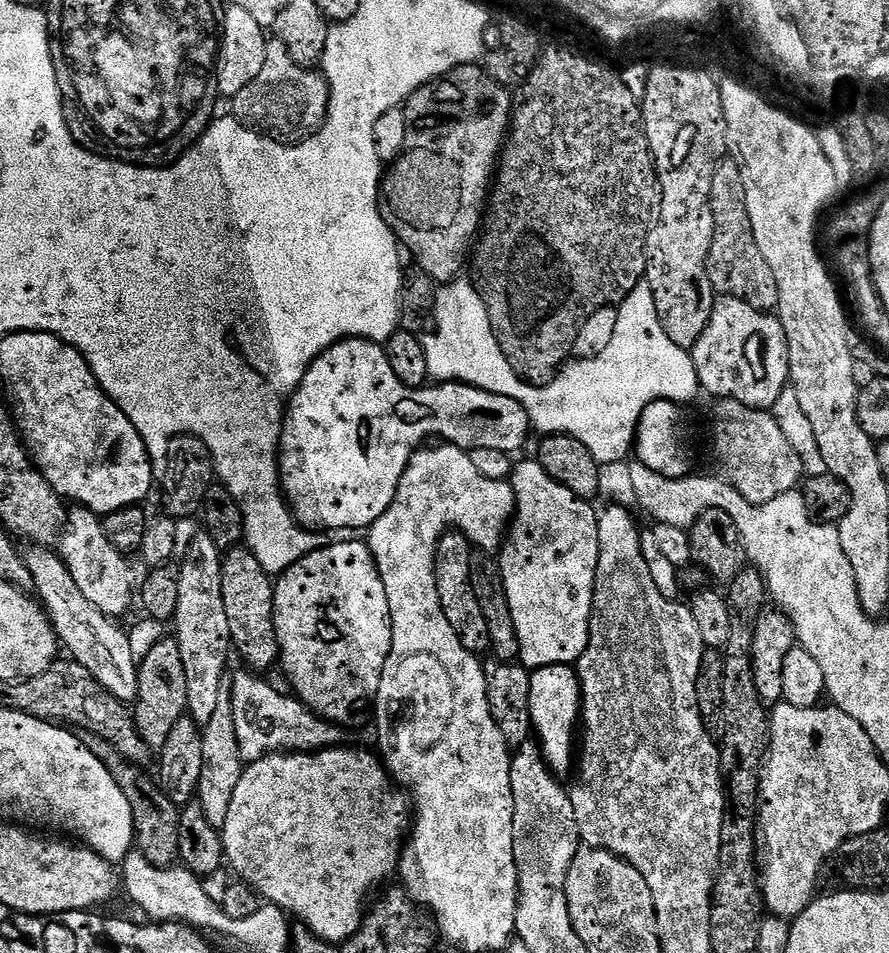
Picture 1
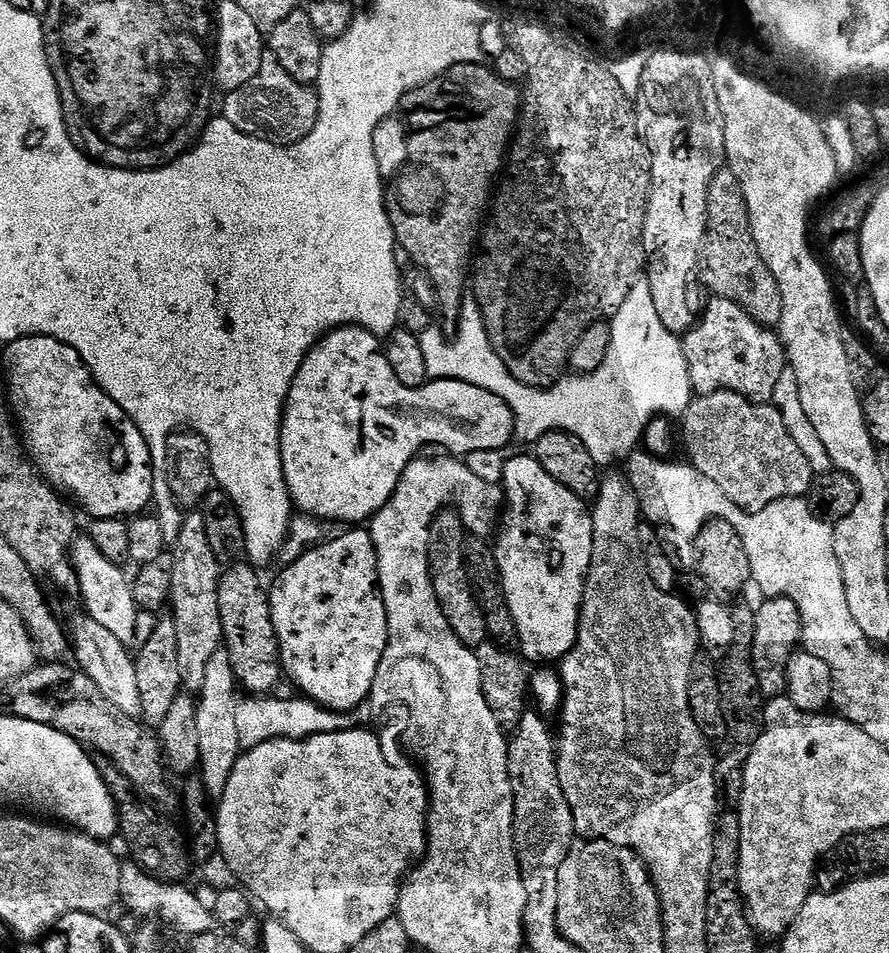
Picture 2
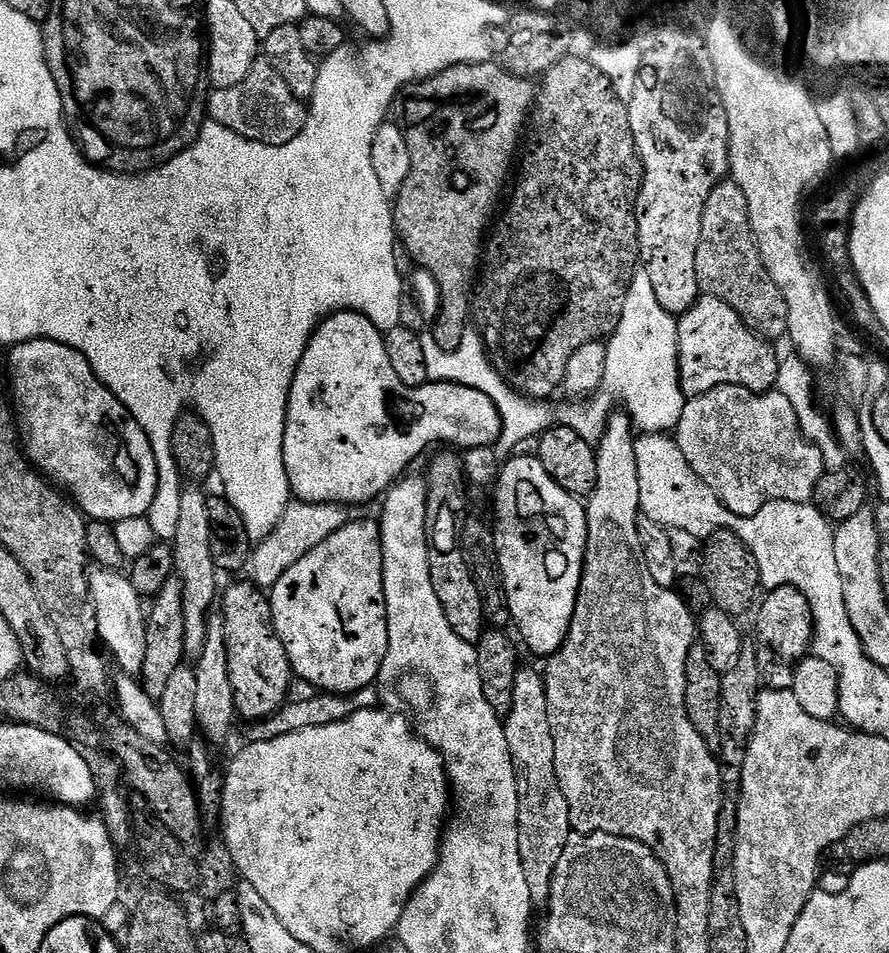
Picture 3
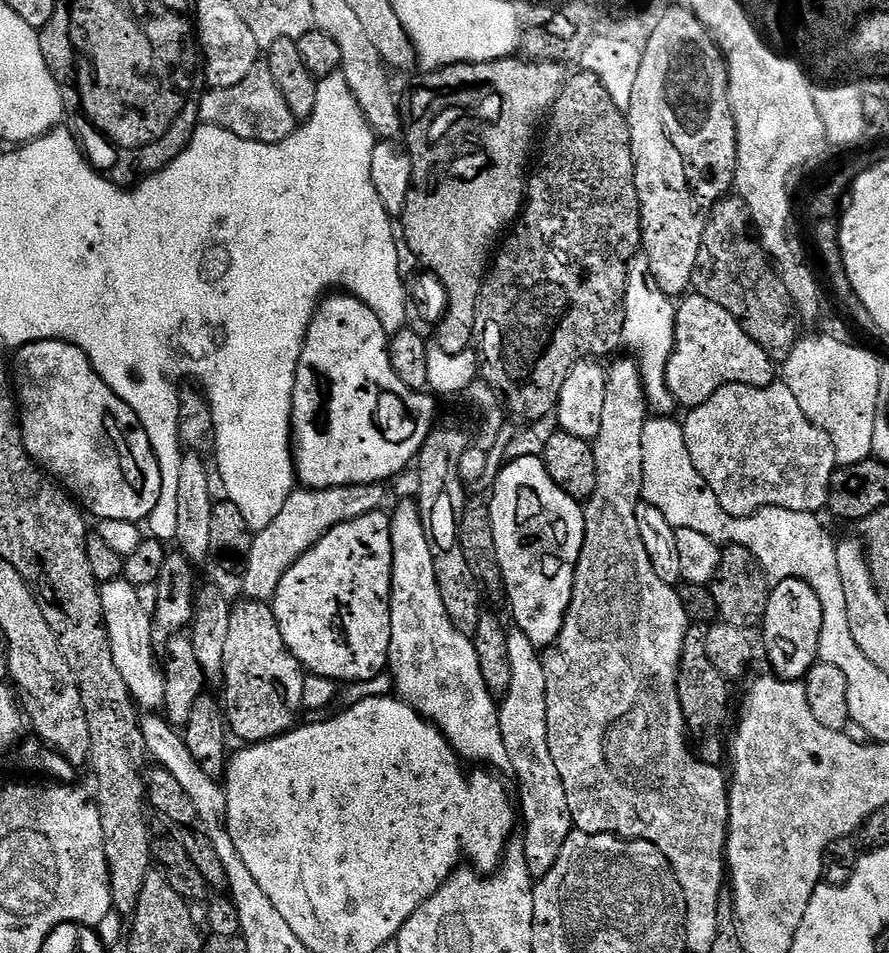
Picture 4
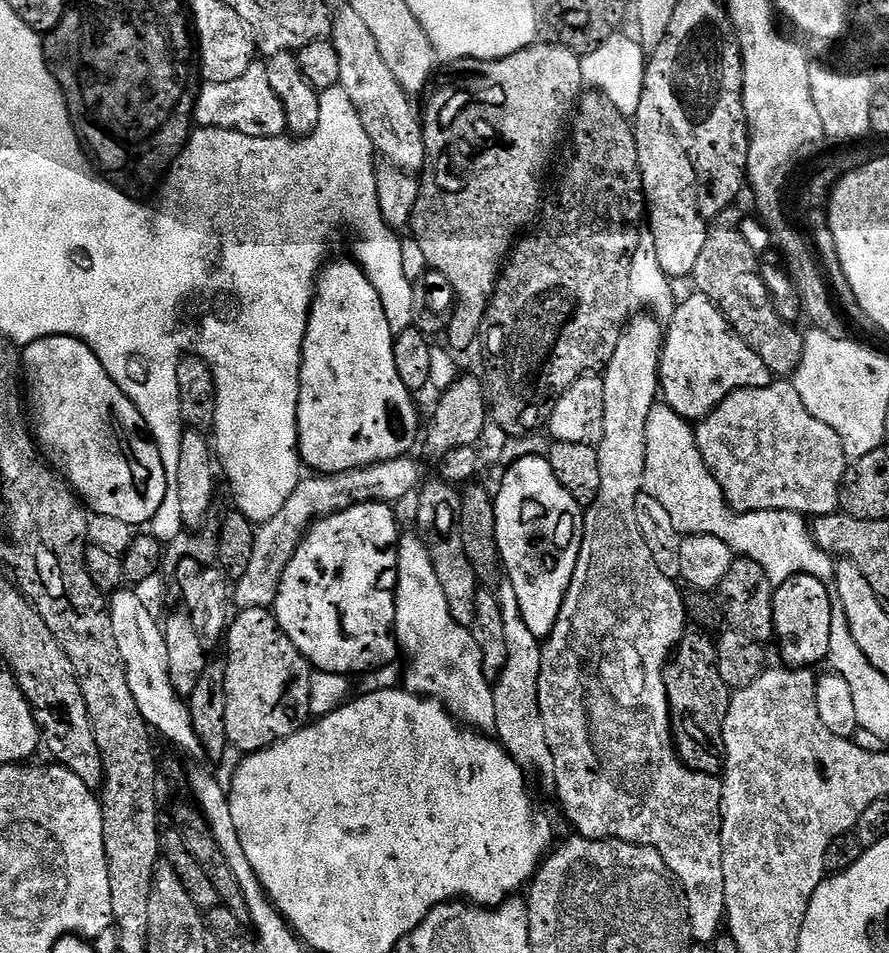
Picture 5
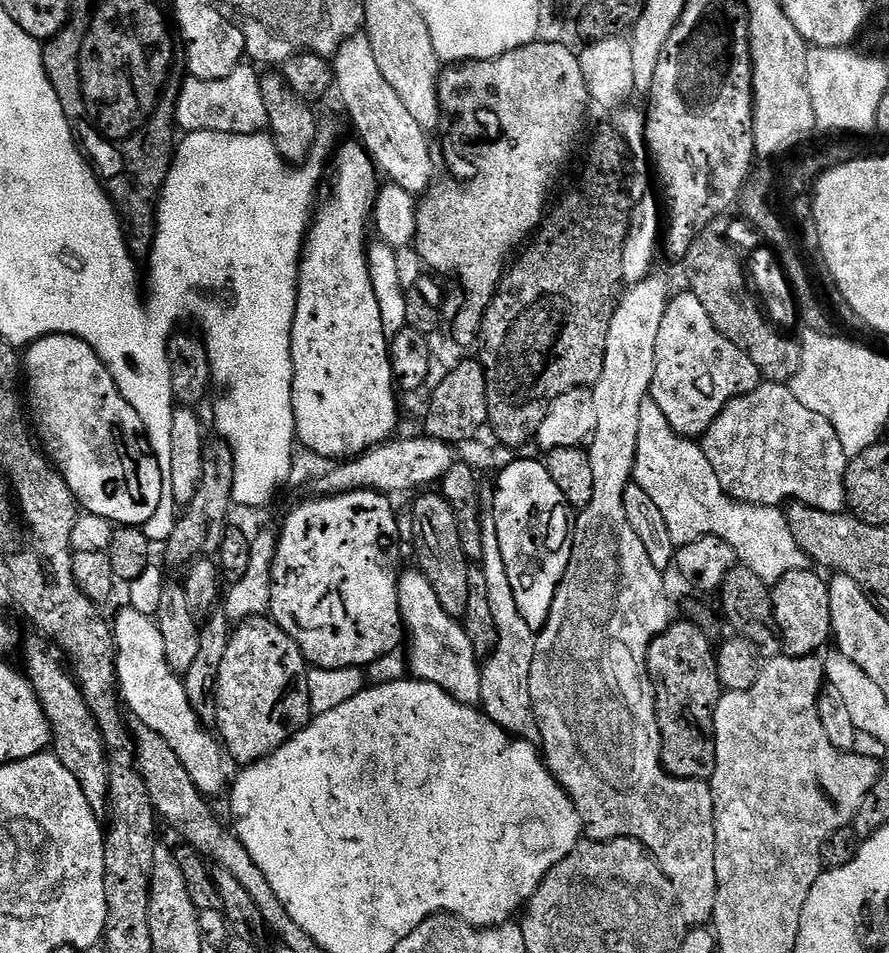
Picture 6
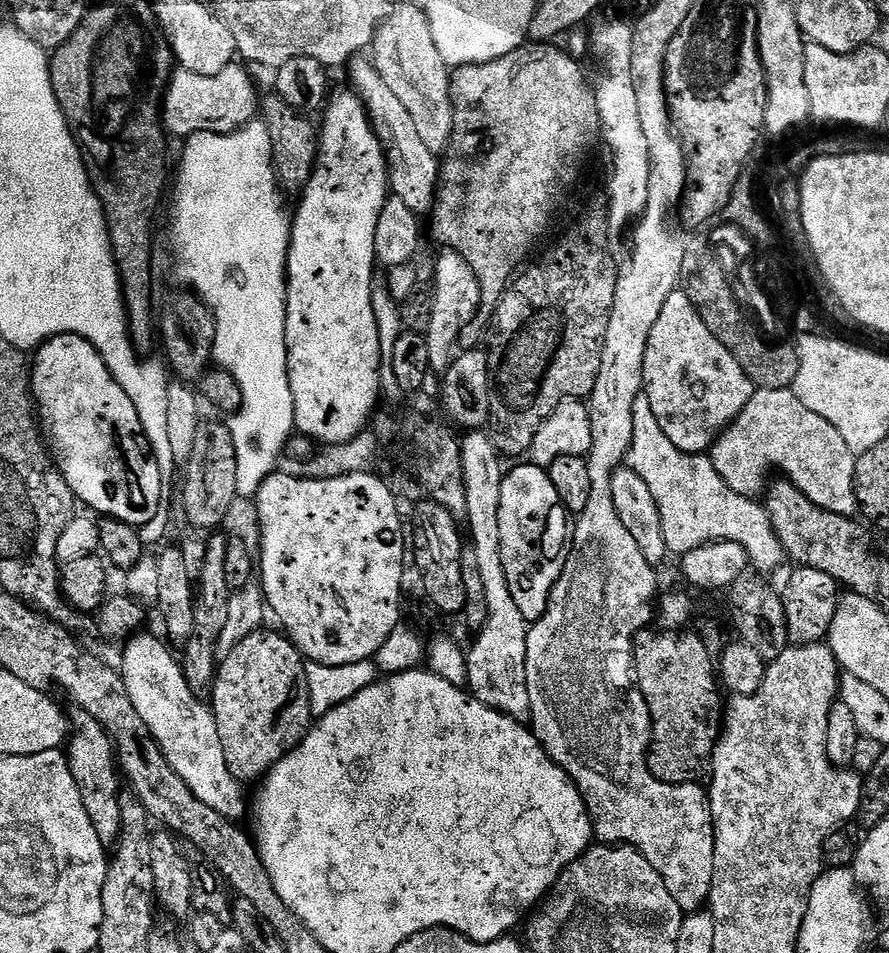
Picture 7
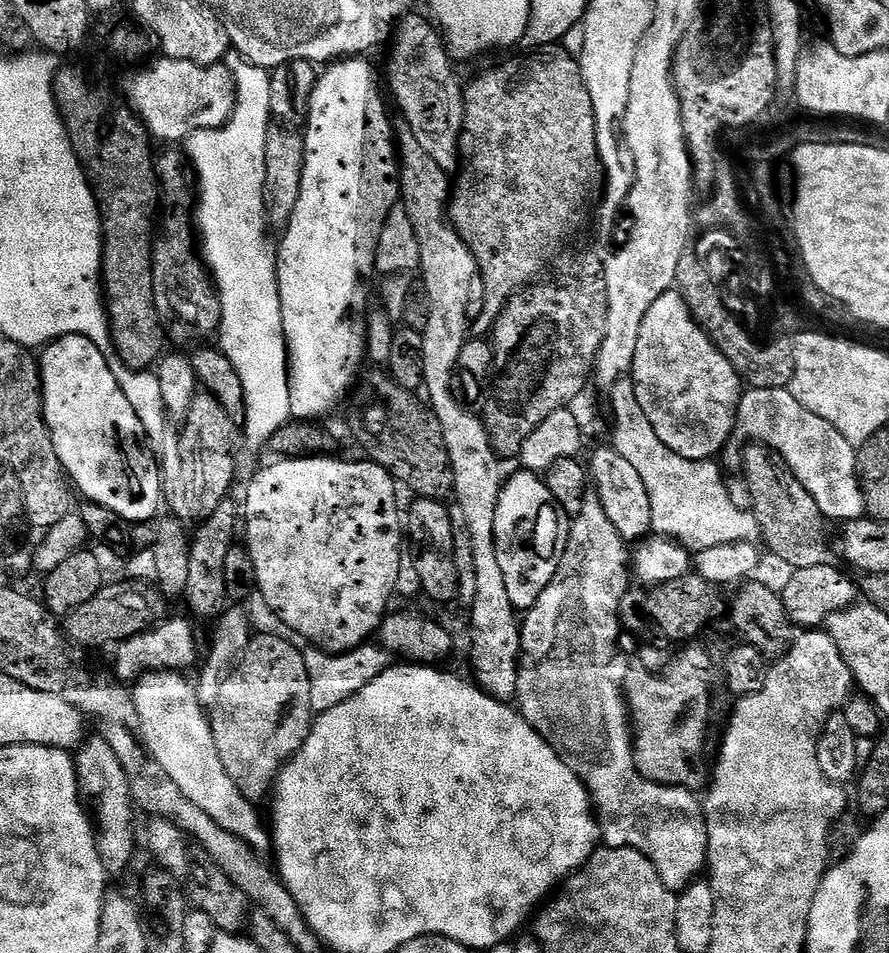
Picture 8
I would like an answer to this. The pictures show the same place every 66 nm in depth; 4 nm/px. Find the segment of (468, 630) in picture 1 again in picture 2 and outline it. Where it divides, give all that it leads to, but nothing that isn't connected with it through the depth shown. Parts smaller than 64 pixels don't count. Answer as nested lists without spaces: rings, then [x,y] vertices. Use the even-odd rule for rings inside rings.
[[[445,510],[432,521],[430,542],[428,543],[428,569],[432,575],[434,594],[438,598],[438,606],[442,606],[442,614],[446,614],[446,622],[450,622],[450,630],[458,634],[467,648],[475,650],[478,646],[489,643],[486,630],[486,618],[482,614],[482,606],[476,600],[476,591],[468,577],[466,563],[466,529],[460,521],[460,514],[455,510]]]

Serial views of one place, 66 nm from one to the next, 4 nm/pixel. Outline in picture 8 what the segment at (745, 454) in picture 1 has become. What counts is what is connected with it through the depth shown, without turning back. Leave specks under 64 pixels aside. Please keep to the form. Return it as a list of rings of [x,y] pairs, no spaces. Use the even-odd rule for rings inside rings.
[[[752,388],[745,391],[740,397],[740,410],[738,413],[738,432],[745,436],[745,441],[759,442],[772,449],[775,455],[787,464],[789,470],[806,486],[810,498],[818,502],[818,510],[829,521],[840,520],[847,522],[861,519],[865,515],[864,489],[860,486],[860,473],[858,471],[858,452],[826,418],[818,418],[788,388]]]

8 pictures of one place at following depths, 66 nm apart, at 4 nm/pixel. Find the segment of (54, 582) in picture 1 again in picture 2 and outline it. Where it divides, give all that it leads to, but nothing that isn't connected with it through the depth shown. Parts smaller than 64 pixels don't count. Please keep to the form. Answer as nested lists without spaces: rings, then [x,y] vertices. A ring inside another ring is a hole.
[[[79,614],[70,624],[70,648],[76,652],[75,663],[80,671],[90,678],[94,678],[94,686],[106,694],[109,702],[114,702],[122,714],[130,714],[137,718],[143,717],[142,698],[138,695],[138,674],[136,673],[136,662],[129,645],[123,644],[106,626],[100,626],[92,616]]]

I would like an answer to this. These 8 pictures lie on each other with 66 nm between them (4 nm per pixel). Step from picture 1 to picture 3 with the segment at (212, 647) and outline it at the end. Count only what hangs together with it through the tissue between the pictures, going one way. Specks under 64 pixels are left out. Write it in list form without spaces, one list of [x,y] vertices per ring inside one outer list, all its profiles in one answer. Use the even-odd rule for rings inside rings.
[[[192,486],[196,488],[185,487],[181,494],[180,500],[180,519],[178,521],[178,527],[176,529],[176,536],[170,541],[173,546],[173,552],[175,554],[175,566],[174,572],[182,582],[183,590],[183,613],[185,615],[185,625],[183,627],[183,644],[185,655],[189,659],[197,659],[201,654],[205,640],[207,638],[207,624],[208,618],[211,613],[211,606],[220,590],[218,586],[218,569],[215,566],[215,560],[213,558],[211,550],[211,524],[210,524],[210,512],[208,512],[208,499],[207,493],[203,493],[201,487]]]

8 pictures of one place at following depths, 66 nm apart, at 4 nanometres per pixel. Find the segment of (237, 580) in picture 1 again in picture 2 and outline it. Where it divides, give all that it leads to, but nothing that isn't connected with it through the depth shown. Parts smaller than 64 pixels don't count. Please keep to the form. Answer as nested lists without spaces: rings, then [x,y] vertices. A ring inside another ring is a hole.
[[[236,562],[220,573],[218,609],[221,614],[223,643],[229,652],[236,683],[248,694],[271,694],[282,679],[280,643],[272,621],[269,589],[260,581],[261,573],[247,562]]]

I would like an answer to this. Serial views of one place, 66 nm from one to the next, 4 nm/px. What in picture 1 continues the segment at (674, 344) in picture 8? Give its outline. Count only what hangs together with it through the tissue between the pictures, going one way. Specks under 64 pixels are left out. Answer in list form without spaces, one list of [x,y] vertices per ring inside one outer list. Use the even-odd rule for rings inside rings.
[[[720,296],[713,303],[710,322],[706,330],[702,330],[702,338],[698,338],[698,342],[690,349],[690,355],[700,379],[701,389],[720,400],[737,400],[751,408],[772,410],[779,395],[790,384],[786,330],[779,315],[754,310],[754,306],[738,298]]]

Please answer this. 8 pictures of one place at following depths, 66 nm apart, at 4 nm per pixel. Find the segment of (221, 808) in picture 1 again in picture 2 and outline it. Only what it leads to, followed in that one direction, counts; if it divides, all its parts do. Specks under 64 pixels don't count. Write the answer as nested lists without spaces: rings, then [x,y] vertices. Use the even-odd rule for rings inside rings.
[[[221,648],[210,658],[207,665],[203,688],[198,693],[196,716],[200,745],[198,775],[203,778],[204,789],[214,798],[219,798],[225,792],[242,751],[238,733],[239,701],[240,694],[229,652],[226,648]]]

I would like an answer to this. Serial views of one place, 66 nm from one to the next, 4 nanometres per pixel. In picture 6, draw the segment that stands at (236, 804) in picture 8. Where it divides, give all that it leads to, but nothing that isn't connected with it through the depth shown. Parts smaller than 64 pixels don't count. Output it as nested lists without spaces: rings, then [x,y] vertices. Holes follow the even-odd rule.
[[[129,606],[117,614],[114,619],[114,639],[116,641],[116,683],[118,696],[126,705],[127,711],[136,715],[139,723],[150,726],[154,734],[162,734],[170,745],[170,750],[178,754],[178,762],[190,774],[194,786],[205,797],[213,798],[220,791],[225,791],[224,760],[222,744],[207,727],[201,724],[198,714],[186,698],[183,679],[172,672],[167,664],[165,643],[162,631],[155,619],[147,611],[140,611]]]

